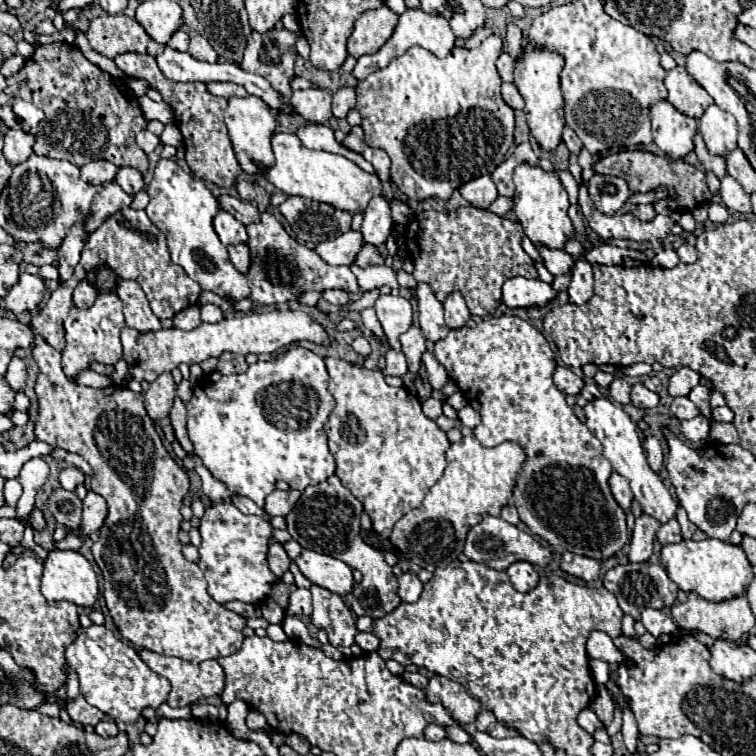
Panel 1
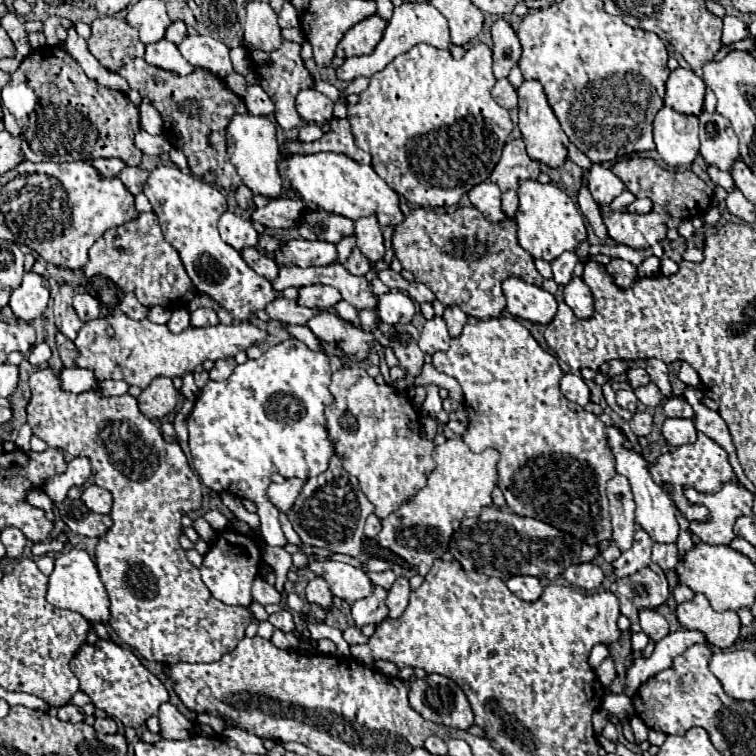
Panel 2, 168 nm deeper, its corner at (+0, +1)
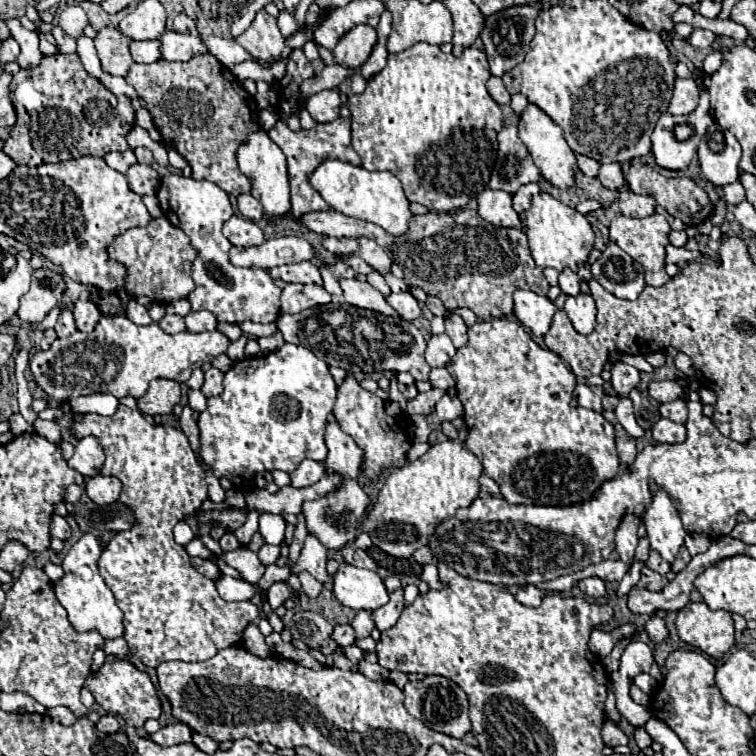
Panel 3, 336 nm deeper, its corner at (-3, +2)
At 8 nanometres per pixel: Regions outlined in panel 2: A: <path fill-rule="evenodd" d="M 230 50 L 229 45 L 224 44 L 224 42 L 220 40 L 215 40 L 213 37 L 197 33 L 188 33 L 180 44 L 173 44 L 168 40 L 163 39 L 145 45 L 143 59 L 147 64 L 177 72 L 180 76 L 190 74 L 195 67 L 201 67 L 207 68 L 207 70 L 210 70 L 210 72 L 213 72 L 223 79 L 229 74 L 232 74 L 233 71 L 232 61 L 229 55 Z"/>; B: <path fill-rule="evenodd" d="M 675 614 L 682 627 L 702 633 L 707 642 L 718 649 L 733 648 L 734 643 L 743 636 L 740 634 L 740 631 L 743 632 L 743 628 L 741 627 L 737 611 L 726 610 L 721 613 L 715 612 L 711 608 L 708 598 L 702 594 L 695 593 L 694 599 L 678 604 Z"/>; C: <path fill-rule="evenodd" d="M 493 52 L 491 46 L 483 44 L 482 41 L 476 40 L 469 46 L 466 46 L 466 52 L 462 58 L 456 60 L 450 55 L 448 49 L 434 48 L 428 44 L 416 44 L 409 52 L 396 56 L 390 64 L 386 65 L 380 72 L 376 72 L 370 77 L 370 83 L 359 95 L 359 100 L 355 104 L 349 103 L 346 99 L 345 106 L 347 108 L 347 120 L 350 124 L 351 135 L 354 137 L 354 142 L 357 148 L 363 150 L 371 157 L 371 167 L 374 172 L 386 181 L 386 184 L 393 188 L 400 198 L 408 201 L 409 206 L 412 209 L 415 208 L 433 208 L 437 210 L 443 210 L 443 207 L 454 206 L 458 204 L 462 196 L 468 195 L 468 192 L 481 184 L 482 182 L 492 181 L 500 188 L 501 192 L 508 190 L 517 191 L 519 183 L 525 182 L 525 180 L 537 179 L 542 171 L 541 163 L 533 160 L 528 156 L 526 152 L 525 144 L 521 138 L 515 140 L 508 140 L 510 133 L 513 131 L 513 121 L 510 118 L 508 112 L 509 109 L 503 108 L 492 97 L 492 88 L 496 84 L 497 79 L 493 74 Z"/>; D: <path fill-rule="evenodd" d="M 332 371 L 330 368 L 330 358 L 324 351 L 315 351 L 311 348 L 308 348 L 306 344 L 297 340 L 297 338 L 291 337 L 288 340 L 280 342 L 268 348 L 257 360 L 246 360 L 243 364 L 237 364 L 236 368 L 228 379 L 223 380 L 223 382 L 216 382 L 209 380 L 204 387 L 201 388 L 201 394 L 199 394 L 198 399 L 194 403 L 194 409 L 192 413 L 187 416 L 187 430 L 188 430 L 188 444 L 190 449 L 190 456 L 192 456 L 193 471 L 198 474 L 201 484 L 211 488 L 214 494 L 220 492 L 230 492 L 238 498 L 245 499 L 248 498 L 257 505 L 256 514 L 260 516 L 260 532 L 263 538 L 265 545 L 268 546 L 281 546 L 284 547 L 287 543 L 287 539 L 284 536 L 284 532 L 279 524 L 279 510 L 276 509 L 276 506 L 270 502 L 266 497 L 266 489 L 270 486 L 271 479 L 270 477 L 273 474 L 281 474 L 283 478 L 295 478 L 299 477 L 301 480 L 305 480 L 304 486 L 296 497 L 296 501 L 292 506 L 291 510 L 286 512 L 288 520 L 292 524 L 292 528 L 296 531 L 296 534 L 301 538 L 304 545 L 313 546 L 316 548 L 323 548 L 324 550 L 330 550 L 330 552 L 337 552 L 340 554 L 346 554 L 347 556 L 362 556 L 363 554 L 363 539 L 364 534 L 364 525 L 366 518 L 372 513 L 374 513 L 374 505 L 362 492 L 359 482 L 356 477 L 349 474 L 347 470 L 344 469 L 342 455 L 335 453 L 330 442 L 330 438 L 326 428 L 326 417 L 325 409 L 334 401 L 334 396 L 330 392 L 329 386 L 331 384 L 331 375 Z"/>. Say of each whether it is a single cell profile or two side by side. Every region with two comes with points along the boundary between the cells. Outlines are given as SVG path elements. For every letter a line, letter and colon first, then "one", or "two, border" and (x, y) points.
A: two, border (177, 44), (177, 51), (195, 66)
B: one
C: two, border (508, 140), (503, 145), (499, 159), (489, 174), (489, 180)
D: two, border (335, 453), (329, 458), (327, 467), (323, 471), (309, 477), (305, 481)

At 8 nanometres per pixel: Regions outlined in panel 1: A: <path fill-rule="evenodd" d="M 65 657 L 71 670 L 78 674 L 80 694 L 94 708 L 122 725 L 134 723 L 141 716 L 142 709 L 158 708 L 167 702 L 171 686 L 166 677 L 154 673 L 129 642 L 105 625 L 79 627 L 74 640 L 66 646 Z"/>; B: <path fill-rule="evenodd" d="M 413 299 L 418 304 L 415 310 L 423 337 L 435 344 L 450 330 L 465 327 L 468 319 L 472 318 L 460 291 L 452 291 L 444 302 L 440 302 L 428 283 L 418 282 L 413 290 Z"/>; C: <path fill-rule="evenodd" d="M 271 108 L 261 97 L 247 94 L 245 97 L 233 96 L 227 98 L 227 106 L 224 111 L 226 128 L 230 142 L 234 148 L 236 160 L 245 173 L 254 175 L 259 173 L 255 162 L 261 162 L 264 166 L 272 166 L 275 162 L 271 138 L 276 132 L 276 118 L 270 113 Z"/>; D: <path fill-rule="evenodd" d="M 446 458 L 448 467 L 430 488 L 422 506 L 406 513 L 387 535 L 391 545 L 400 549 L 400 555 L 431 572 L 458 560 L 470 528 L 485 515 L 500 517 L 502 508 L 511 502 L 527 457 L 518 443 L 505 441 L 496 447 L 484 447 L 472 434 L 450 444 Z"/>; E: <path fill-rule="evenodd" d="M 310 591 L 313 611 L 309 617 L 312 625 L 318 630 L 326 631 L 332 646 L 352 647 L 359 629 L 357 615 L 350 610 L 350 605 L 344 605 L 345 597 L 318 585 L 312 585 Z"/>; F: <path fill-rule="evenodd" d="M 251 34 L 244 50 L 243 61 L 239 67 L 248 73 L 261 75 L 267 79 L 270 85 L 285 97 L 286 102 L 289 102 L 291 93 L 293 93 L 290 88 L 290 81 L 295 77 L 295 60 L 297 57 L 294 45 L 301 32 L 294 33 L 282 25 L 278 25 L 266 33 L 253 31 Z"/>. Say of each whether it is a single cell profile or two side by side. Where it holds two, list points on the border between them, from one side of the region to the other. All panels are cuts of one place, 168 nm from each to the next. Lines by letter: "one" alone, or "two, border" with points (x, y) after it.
A: one
B: two, border (443, 302), (444, 322), (450, 329)
C: one
D: one
E: one
F: one

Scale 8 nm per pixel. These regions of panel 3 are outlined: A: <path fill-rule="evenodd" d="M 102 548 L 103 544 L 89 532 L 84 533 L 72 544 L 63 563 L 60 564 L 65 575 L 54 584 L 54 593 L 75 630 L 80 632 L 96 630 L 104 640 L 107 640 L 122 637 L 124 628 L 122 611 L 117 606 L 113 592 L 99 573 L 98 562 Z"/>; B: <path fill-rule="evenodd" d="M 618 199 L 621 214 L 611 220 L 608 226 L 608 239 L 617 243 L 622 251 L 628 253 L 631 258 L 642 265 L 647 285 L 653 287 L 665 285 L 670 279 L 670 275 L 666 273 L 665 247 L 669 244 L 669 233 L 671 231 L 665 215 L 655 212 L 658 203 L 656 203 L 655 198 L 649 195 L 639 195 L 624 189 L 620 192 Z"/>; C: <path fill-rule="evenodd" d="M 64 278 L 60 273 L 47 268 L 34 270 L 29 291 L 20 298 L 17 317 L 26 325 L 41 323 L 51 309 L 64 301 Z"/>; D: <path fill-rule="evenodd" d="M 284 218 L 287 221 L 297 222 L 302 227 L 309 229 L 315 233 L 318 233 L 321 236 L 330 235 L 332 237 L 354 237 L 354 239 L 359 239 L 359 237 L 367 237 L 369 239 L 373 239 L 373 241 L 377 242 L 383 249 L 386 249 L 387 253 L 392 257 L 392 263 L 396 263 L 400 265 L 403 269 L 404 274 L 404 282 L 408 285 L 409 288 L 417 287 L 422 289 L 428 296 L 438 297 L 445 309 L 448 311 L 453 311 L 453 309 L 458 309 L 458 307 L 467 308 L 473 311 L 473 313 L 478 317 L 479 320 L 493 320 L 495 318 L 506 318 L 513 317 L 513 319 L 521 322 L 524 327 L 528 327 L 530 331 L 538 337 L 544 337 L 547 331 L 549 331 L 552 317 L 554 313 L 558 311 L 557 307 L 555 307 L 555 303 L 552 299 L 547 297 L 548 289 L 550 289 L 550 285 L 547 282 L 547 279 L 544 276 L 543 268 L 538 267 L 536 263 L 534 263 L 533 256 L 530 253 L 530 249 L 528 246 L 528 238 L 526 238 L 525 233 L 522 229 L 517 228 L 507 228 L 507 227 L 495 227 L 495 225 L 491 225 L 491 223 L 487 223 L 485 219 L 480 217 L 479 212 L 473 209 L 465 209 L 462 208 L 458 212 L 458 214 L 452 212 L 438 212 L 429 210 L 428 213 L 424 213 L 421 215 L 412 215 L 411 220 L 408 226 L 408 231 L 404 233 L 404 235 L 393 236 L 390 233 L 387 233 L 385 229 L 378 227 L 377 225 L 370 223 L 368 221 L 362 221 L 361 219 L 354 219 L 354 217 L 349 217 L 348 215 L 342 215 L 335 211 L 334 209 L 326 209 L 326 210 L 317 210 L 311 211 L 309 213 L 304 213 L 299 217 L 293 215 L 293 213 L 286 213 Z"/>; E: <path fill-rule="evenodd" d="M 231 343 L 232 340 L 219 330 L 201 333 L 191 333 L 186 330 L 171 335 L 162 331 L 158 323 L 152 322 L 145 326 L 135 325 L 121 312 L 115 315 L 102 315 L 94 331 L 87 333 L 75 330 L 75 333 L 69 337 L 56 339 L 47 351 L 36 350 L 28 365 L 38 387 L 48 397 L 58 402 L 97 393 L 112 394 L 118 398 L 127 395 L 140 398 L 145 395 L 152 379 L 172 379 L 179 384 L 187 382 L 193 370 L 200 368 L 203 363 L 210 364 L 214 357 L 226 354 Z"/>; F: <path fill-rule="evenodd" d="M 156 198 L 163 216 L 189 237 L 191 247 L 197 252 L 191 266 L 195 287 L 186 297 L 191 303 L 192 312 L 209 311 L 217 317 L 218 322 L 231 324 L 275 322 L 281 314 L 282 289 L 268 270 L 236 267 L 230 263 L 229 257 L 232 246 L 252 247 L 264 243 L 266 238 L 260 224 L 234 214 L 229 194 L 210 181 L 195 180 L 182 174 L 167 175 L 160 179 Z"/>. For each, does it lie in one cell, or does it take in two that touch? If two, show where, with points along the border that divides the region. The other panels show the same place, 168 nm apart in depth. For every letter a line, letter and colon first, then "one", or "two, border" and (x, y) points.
A: one
B: two, border (655, 212), (644, 217), (621, 214)
C: one
D: two, border (545, 296), (528, 288), (517, 288), (512, 295), (513, 316)
E: one
F: two, border (234, 214), (221, 228), (222, 234), (232, 245)

